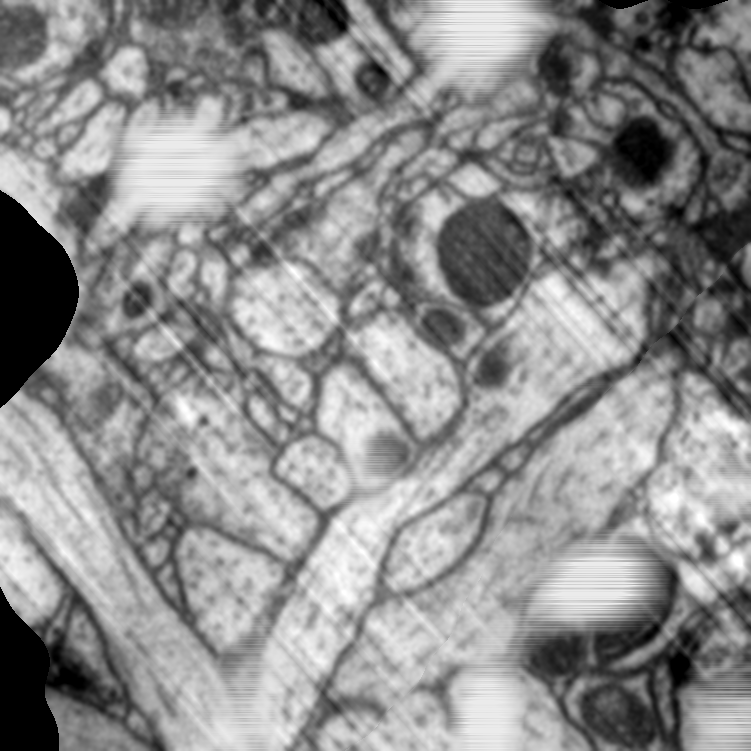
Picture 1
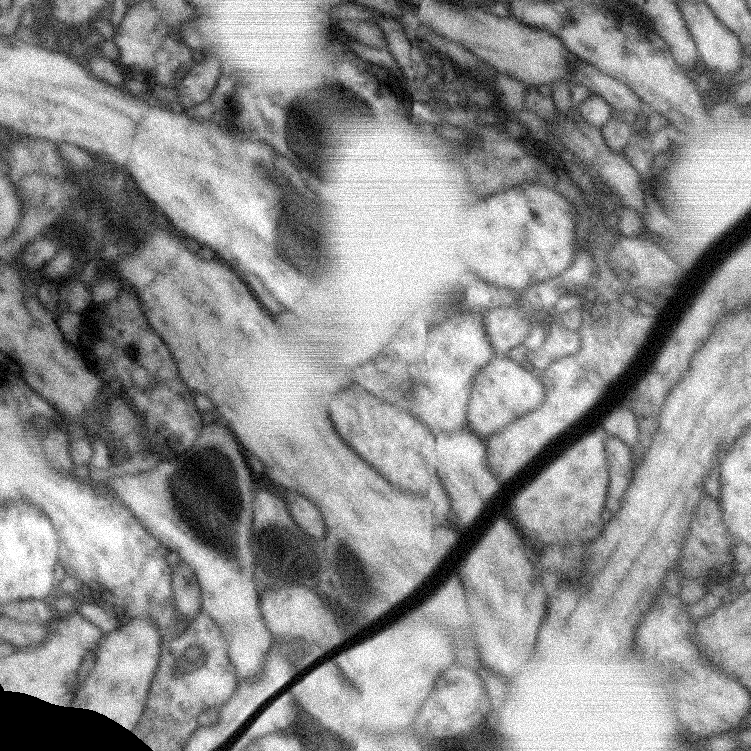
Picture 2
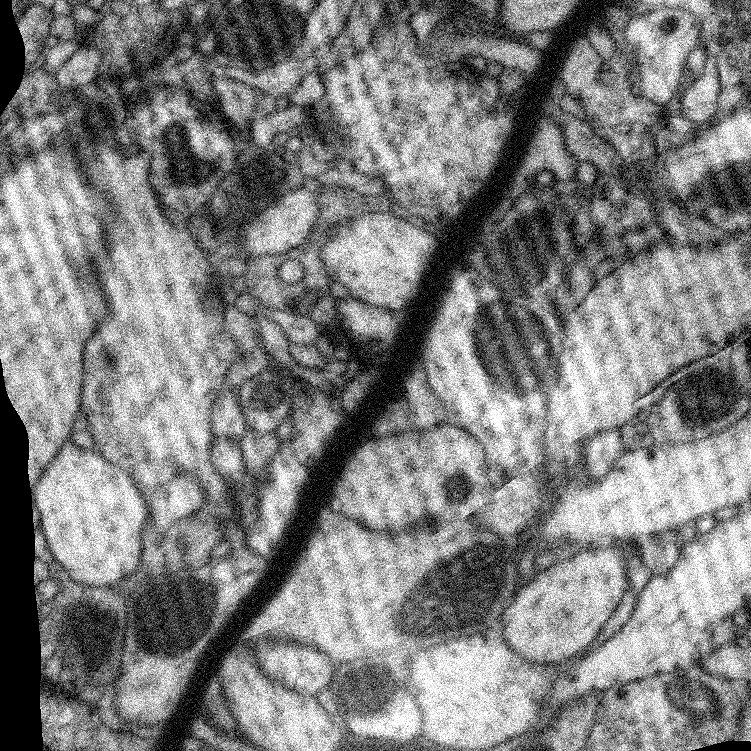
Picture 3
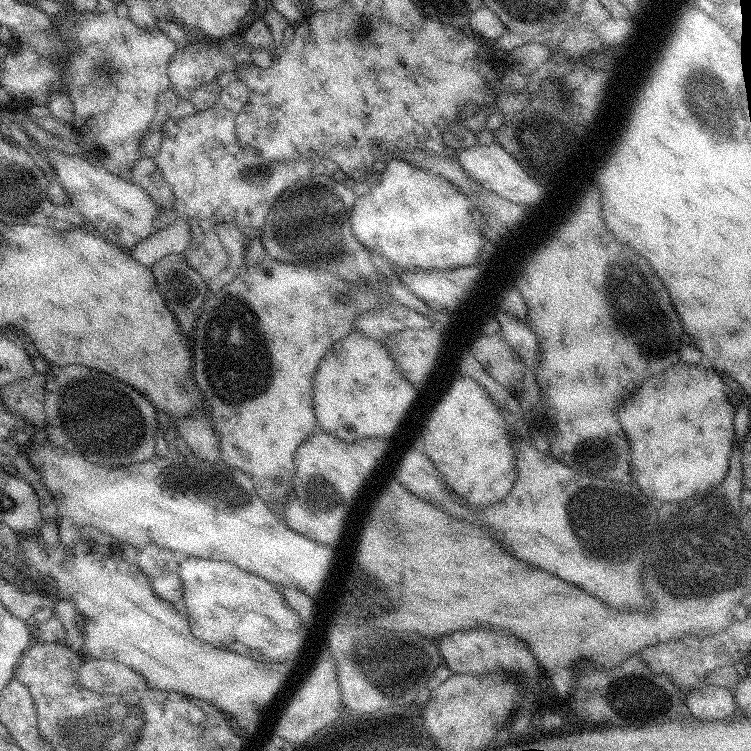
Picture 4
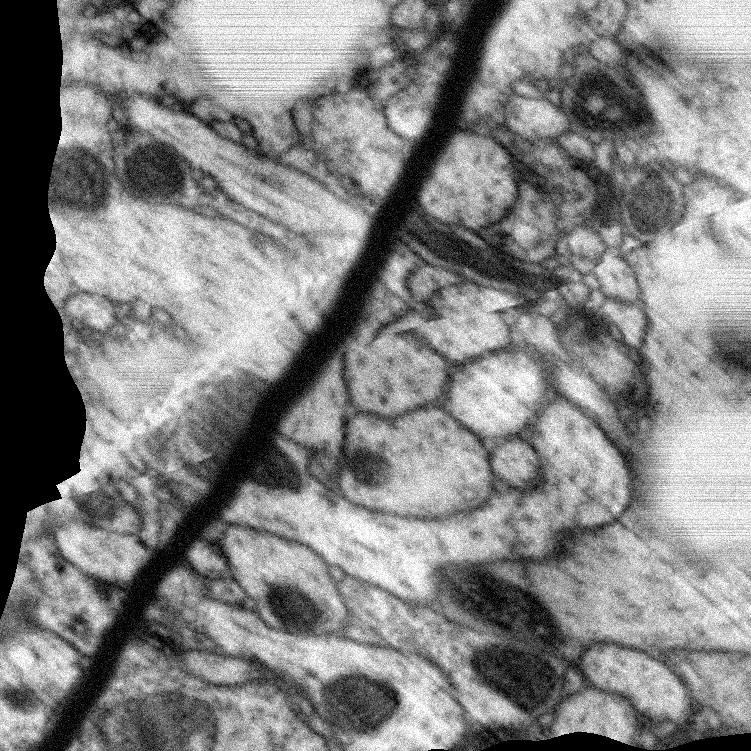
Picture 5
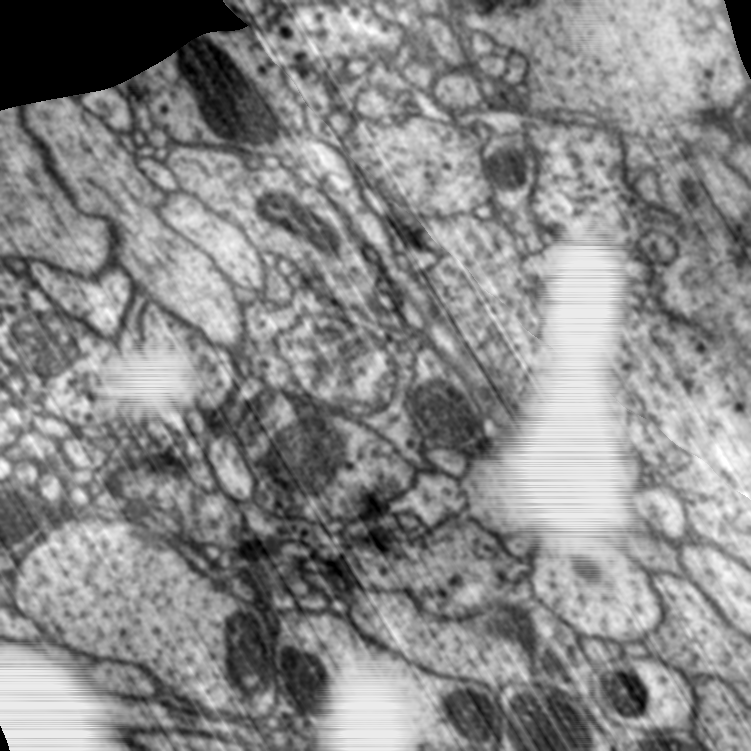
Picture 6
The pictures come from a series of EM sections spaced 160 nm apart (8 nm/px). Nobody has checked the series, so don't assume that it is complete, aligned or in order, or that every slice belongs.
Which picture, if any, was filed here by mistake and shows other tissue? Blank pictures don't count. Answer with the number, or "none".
6

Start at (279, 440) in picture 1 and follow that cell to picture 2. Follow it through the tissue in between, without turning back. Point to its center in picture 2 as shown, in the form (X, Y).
(562, 341)

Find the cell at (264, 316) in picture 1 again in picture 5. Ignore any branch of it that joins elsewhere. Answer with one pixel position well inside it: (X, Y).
(467, 182)

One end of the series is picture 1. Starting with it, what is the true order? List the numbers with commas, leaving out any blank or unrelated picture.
1, 2, 3, 4, 5

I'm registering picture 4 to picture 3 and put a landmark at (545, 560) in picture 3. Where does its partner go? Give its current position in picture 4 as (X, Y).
(276, 575)

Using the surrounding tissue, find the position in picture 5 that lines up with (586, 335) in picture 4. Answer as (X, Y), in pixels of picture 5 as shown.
(709, 335)

